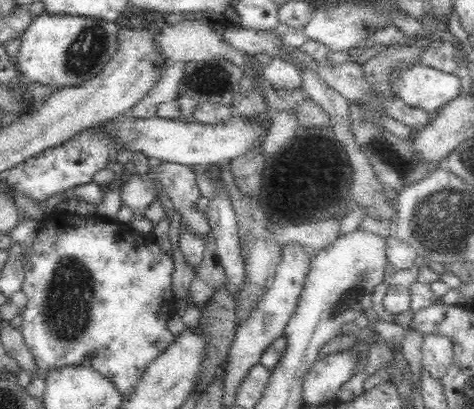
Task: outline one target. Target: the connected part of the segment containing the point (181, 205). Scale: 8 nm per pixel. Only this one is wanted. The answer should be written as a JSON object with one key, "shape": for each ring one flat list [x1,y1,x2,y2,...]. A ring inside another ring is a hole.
{"shape":[[167,162,155,165,152,171,163,182,171,197,172,210,181,215,181,231,189,232,193,238,201,240,207,246,212,235,211,227,203,210,199,208,199,199,202,196,195,171,191,166]]}

